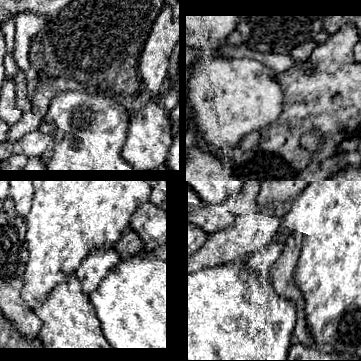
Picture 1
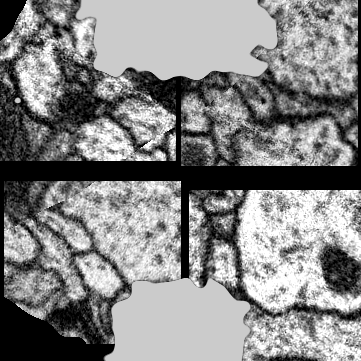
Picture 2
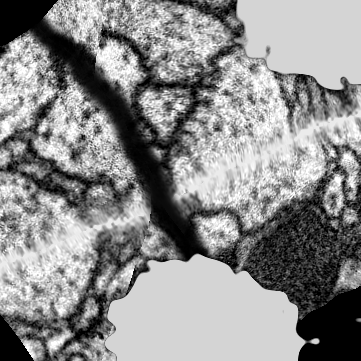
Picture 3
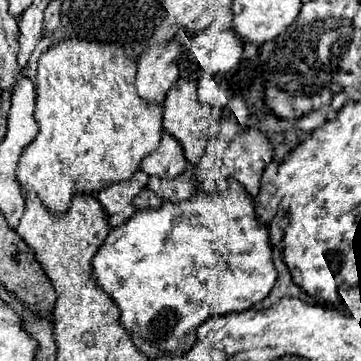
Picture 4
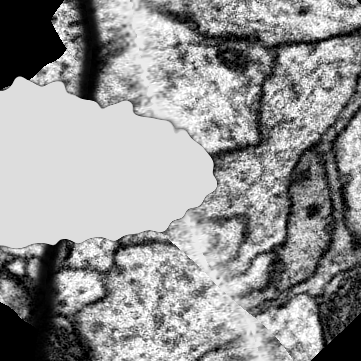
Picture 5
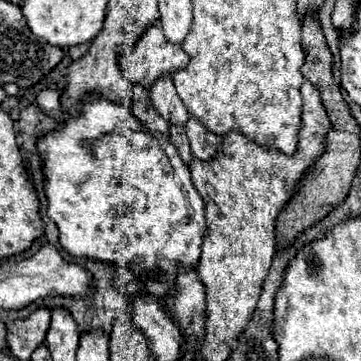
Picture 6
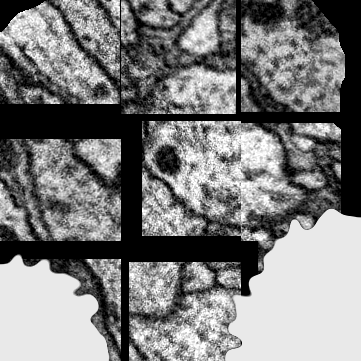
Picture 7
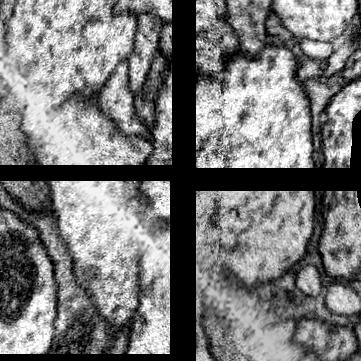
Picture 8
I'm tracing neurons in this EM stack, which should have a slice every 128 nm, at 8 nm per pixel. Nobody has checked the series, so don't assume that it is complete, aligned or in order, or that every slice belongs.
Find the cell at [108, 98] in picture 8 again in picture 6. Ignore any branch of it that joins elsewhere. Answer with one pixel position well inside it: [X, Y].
[202, 145]

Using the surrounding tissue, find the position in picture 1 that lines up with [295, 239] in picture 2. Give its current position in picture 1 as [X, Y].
[203, 318]

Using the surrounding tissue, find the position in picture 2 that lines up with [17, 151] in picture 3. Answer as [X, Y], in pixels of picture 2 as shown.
[345, 103]

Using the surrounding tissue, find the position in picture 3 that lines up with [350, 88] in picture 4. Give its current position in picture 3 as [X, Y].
[87, 329]

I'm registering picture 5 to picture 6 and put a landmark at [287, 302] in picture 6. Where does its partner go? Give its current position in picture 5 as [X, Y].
[344, 134]

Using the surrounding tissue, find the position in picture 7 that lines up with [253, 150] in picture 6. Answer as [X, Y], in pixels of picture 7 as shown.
[136, 301]

